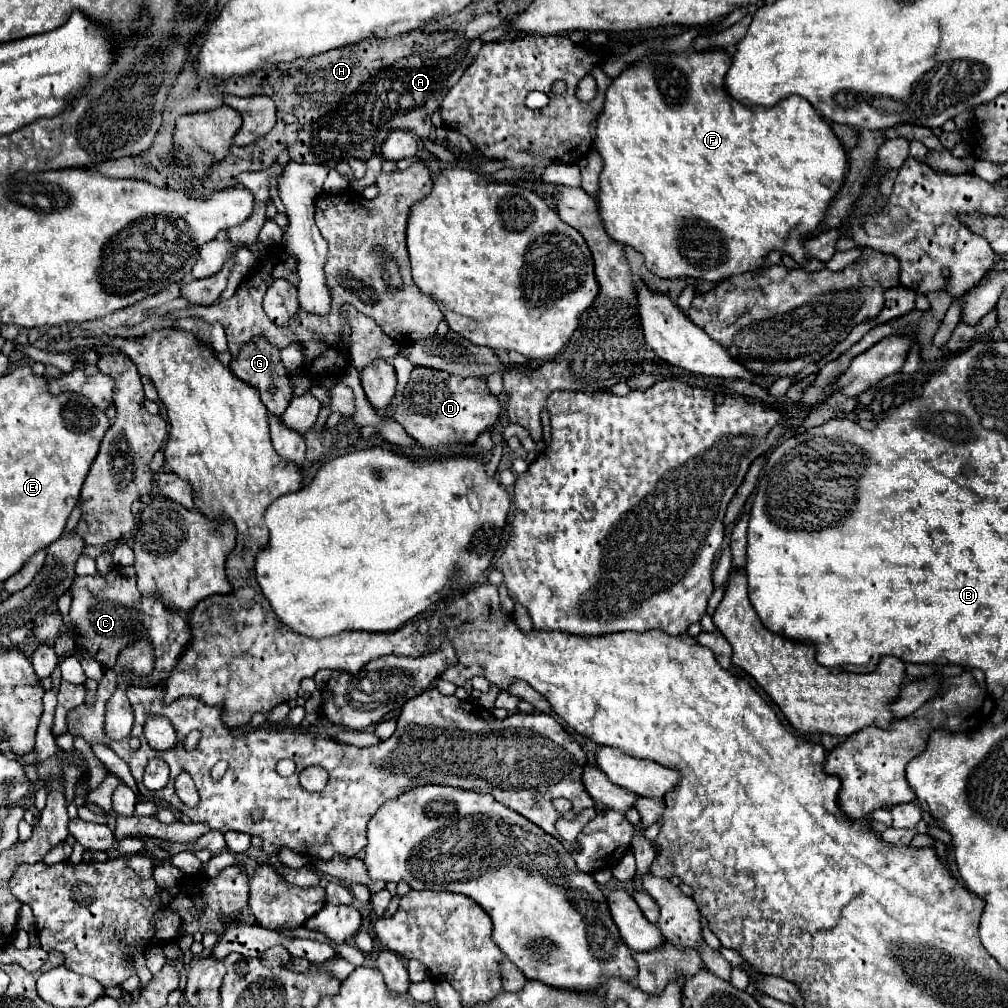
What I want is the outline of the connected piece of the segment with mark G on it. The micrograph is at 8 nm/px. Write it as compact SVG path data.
M260 336L260 338L252 338L252 342L246 342L240 352L236 356L232 356L230 360L230 370L244 382L248 382L250 386L254 386L260 392L260 398L264 402L264 406L268 408L270 414L278 416L284 412L284 408L288 408L290 400L292 400L292 378L290 372L284 368L282 358L280 358L280 348L272 346L268 342L268 338Z

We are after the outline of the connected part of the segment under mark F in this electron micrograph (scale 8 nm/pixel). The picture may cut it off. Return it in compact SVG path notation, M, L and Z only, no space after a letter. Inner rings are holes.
M664 46L648 48L640 60L626 66L618 78L612 80L604 108L596 120L596 136L594 136L594 150L600 154L604 168L600 172L600 188L596 194L598 202L598 214L604 222L604 228L610 238L614 238L620 244L632 246L644 256L644 264L650 272L654 272L660 278L704 278L704 280L724 280L730 274L740 274L758 268L764 262L764 256L770 250L780 250L790 254L796 262L806 262L802 242L786 242L792 230L800 230L800 234L808 234L814 230L820 220L824 218L828 202L834 198L834 194L840 190L844 176L848 172L846 152L838 138L832 134L830 124L816 114L814 106L804 100L802 96L788 96L780 100L772 108L764 106L744 106L736 102L724 88L726 72L730 70L732 58L724 50L710 48L710 50L692 50L688 54L676 54Z

